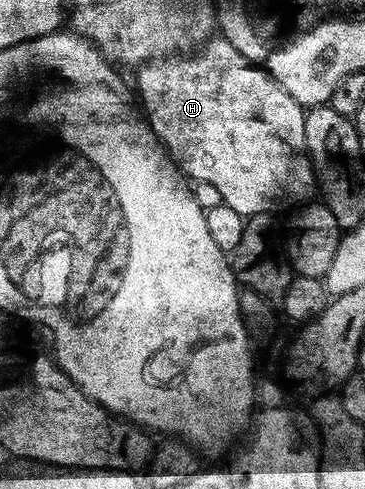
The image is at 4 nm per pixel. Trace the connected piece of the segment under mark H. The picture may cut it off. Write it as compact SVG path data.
M223 36L213 37L203 43L195 52L184 52L179 56L169 56L145 62L143 66L139 67L137 74L140 74L136 78L136 86L140 89L138 102L142 107L143 117L148 125L152 127L152 131L157 138L160 139L161 146L168 151L168 157L189 179L205 182L206 184L214 184L214 188L218 188L218 192L222 192L224 205L234 208L234 212L245 216L268 214L273 212L272 210L278 209L279 206L284 206L287 202L292 202L295 198L302 197L311 186L313 189L312 158L306 148L305 107L301 106L298 100L294 100L294 96L290 96L290 92L286 92L286 88L282 88L282 84L275 82L266 71L258 66L253 66L248 58L242 56L242 52L238 52L238 48L234 48L234 44L227 42Z

